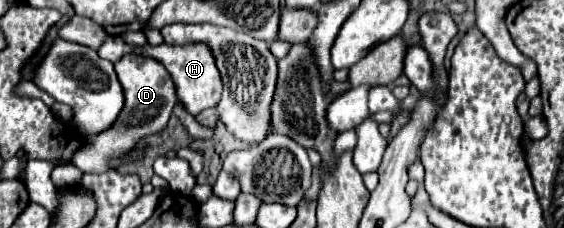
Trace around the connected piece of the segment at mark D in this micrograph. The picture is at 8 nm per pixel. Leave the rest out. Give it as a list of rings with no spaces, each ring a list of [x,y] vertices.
[[[127,54],[119,62],[115,62],[115,72],[125,90],[125,108],[109,130],[85,138],[83,148],[73,156],[73,164],[81,172],[103,172],[107,170],[109,158],[133,148],[133,144],[137,144],[147,134],[161,132],[167,126],[173,106],[177,104],[175,84],[161,62],[137,54]]]

